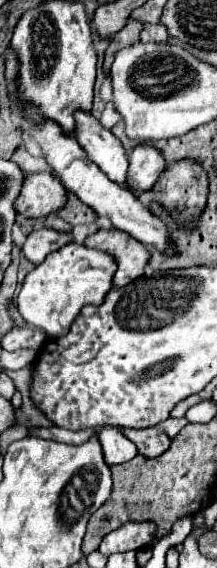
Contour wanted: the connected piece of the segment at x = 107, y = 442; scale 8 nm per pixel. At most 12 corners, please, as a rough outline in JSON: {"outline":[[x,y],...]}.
{"outline":[[117,427],[99,433],[107,465],[125,463],[137,447]]}

